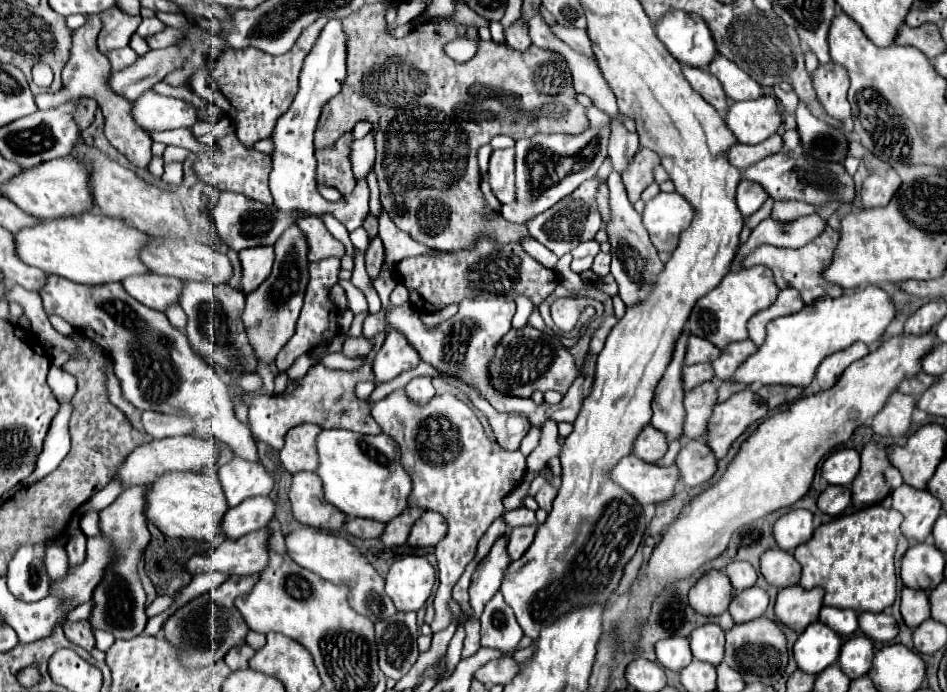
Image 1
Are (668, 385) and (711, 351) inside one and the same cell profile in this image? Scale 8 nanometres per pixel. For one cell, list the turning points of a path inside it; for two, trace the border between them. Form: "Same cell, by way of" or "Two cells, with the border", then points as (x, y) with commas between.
Two cells, with the border (684, 365), (686, 347), (688, 344), (690, 334)

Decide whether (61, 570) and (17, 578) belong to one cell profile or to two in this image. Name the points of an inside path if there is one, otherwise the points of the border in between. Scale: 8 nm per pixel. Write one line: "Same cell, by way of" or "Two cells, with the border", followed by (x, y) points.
Two cells, with the border (50, 545), (46, 549), (46, 554), (44, 555), (44, 563), (46, 563), (46, 569), (50, 578), (50, 585)

